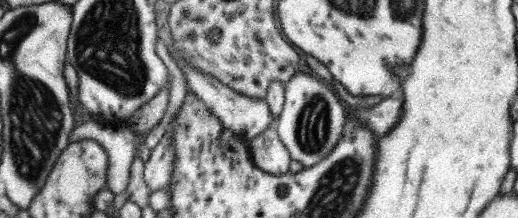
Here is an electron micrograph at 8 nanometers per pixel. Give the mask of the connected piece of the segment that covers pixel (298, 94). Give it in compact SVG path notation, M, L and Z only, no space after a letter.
M296 71L283 86L283 106L275 119L274 128L290 159L302 168L324 159L342 135L346 108L330 85L322 84L303 72Z

